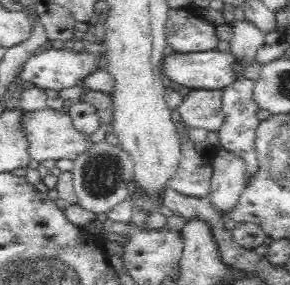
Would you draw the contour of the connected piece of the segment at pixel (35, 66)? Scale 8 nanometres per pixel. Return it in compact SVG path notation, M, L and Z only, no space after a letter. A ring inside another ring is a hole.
M51 47L51 50L29 56L19 76L41 91L55 94L82 83L97 71L101 62L106 62L103 54L87 54L86 51L77 52L64 47L63 50L53 50Z

